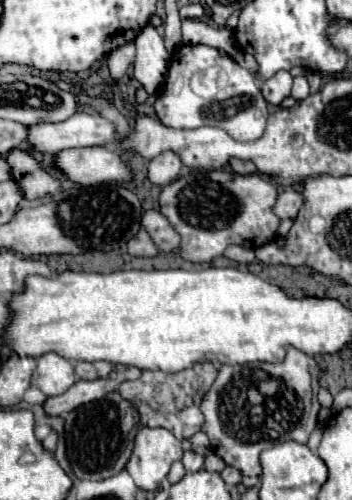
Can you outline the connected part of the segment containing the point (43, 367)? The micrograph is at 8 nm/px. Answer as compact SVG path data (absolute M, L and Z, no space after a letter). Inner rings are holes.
M45 353L37 357L37 369L33 377L33 387L41 389L47 397L65 393L75 383L73 365L59 357L57 353Z

